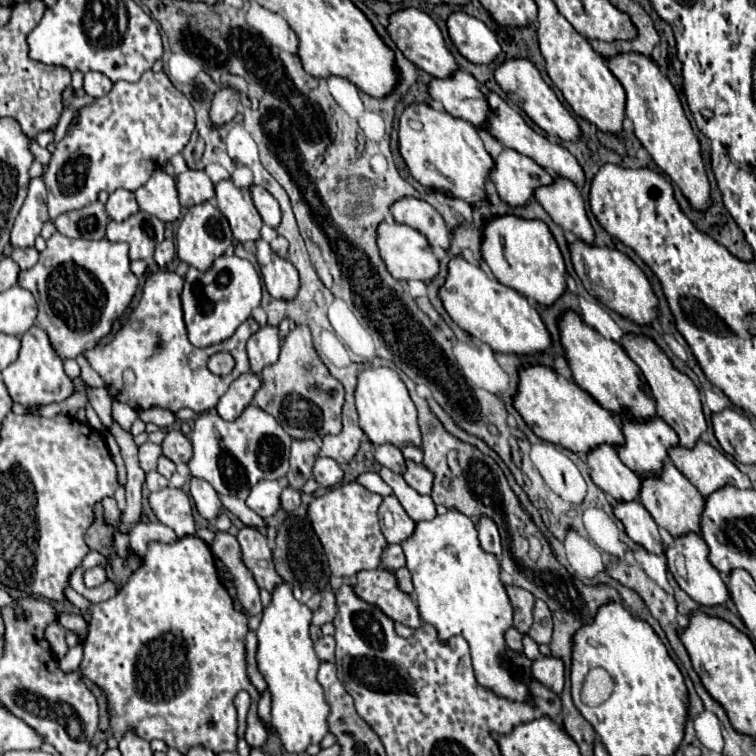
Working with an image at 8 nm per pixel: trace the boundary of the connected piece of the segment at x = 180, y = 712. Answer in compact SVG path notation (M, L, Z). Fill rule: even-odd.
M184 536L174 544L150 542L142 566L130 576L120 592L92 608L80 670L104 690L112 714L112 732L118 740L126 728L136 726L138 736L144 740L164 740L180 754L186 754L194 746L212 748L216 754L232 752L238 744L234 696L240 690L248 690L252 706L246 718L246 742L252 748L260 748L268 738L268 730L256 712L260 692L246 674L246 632L248 616L234 610L226 588L218 580L210 548L200 538Z

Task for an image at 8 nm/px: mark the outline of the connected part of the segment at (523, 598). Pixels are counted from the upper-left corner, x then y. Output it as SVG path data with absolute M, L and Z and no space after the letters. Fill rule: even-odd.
M506 586L508 598L514 606L514 628L522 634L528 632L532 624L532 608L534 608L534 596L518 586Z

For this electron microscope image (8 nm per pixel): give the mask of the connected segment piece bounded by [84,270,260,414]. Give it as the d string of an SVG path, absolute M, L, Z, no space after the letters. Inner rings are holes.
M168 270L150 272L142 288L142 298L132 308L132 312L128 314L120 330L112 336L112 340L84 352L86 360L100 374L106 390L114 396L114 400L124 402L134 410L148 410L158 406L172 412L178 412L180 408L192 408L196 414L202 414L218 404L218 398L238 376L250 372L244 344L248 342L252 332L260 328L260 324L254 318L248 318L244 320L244 324L240 324L240 328L236 328L236 332L228 340L214 344L212 348L196 348L186 336L180 304L182 288L184 276ZM222 350L230 352L236 360L236 366L228 376L216 376L206 366L208 358ZM126 368L134 372L134 382L124 382Z

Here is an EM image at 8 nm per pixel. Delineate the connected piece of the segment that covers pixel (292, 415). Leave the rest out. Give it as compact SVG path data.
M306 326L292 328L282 344L278 362L264 368L262 386L254 396L254 404L274 416L284 432L288 432L294 440L320 442L324 436L340 432L344 388L336 378L330 376L328 368L318 358Z

